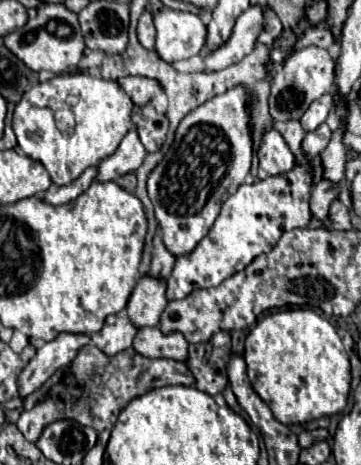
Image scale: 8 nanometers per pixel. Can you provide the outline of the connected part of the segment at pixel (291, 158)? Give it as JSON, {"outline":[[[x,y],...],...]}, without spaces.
{"outline":[[[270,129],[264,135],[258,157],[264,175],[280,175],[296,167],[296,155],[288,149],[288,143],[276,129]]]}

